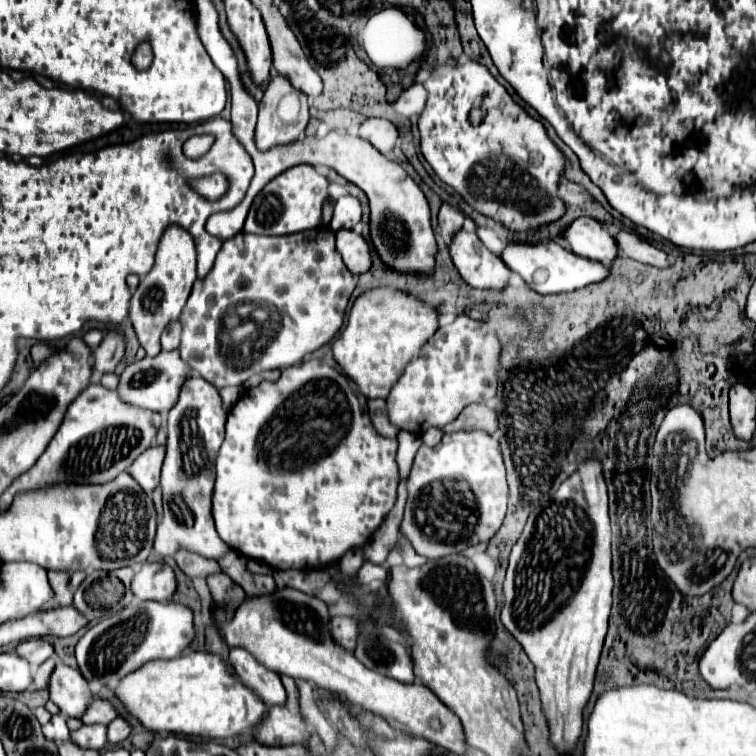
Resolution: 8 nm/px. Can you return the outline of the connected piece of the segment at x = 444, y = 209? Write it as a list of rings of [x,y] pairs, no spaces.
[[[443,203],[439,209],[439,215],[437,215],[437,221],[441,227],[441,237],[449,241],[453,237],[455,229],[463,227],[463,219],[465,219],[465,215],[459,209],[451,207],[449,203]]]

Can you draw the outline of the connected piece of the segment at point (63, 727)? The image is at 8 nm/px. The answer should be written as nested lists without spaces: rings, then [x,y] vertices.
[[[59,713],[59,715],[53,715],[51,721],[47,725],[43,725],[43,735],[49,739],[49,741],[55,741],[55,743],[61,743],[61,741],[67,741],[69,739],[69,729],[67,729],[67,723],[65,723],[65,717]]]

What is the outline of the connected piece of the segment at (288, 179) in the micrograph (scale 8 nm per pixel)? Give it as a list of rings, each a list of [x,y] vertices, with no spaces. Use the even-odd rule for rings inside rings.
[[[295,165],[277,175],[265,189],[255,197],[249,215],[245,219],[243,233],[257,235],[291,235],[321,225],[323,205],[329,199],[329,181],[315,171],[313,165]]]

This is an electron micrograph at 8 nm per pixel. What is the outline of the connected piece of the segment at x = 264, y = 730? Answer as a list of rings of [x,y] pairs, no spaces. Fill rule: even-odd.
[[[279,674],[289,699],[287,705],[273,705],[267,709],[261,723],[255,727],[255,741],[263,745],[291,745],[291,743],[303,743],[309,737],[309,731],[305,727],[305,721],[299,711],[297,703],[297,687],[295,679],[287,675]]]

